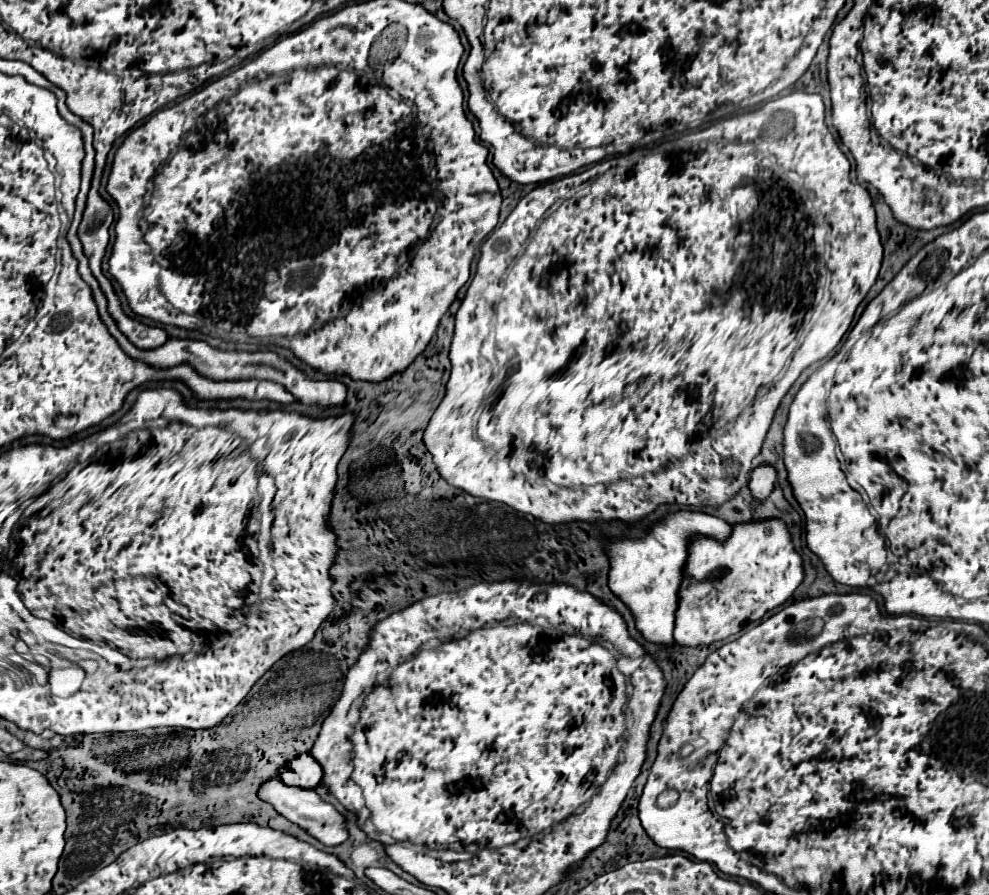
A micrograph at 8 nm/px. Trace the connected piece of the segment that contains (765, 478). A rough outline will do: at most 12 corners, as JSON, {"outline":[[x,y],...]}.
{"outline":[[761,463],[751,473],[753,497],[767,499],[777,471]]}

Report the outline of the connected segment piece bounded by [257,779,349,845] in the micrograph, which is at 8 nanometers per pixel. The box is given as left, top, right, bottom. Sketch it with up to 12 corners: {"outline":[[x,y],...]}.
{"outline":[[281,779],[257,795],[323,845],[349,837],[343,815]]}

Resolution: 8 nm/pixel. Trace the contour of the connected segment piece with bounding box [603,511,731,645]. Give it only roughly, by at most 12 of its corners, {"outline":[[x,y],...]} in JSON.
{"outline":[[675,511],[603,539],[609,589],[647,641],[673,643],[687,539],[729,523]]}

